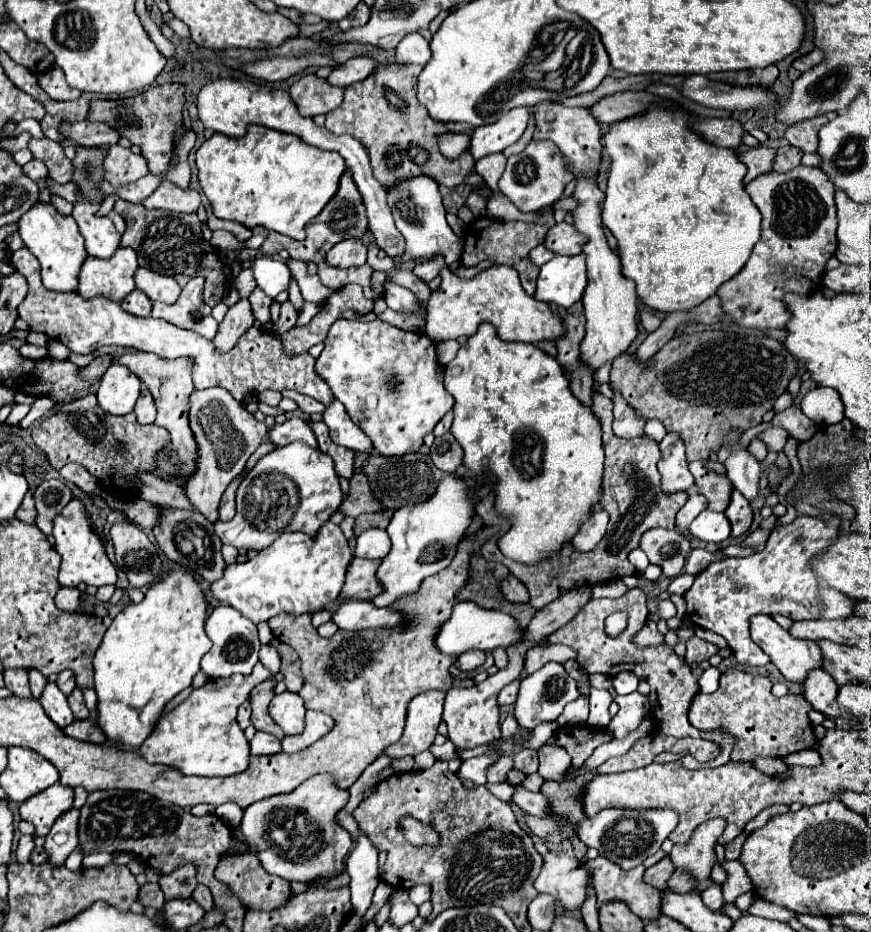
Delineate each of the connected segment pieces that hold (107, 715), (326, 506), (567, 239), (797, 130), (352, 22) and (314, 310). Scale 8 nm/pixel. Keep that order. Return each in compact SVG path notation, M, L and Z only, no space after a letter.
M173 569L147 589L141 603L127 605L113 619L93 659L99 697L97 725L105 729L109 741L139 747L165 703L191 685L201 657L211 649L203 631L207 609L209 603L199 581L183 569Z
M297 441L277 447L247 473L237 489L237 515L227 523L217 523L215 531L225 545L261 551L285 531L303 531L315 537L319 527L339 509L341 501L343 493L333 459Z
M557 223L547 233L547 239L545 239L545 247L557 255L577 255L581 253L585 243L587 243L587 237L569 223Z
M819 115L819 117L813 117L809 121L803 121L803 123L797 123L793 127L789 127L785 131L785 139L801 149L803 153L815 153L817 147L819 147L819 129L829 123L829 117L827 115Z
M361 1L357 7L355 7L355 11L353 13L349 13L349 17L345 17L343 21L339 21L339 27L343 29L343 31L347 31L347 29L351 29L351 27L357 27L357 25L365 25L367 21L369 21L369 7Z
M305 303L305 305L303 305L303 311L299 313L297 325L307 325L319 311L321 311L321 305L319 305L319 303Z

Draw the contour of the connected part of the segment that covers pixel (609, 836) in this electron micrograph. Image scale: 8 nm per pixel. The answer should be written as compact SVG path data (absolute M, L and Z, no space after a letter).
M603 809L597 817L587 817L577 825L577 837L587 845L595 847L601 857L617 863L623 869L641 865L649 855L661 849L661 843L677 827L679 815L673 809Z

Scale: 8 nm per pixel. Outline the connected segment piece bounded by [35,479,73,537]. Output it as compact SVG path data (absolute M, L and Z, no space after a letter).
M49 479L43 481L37 487L35 493L35 505L37 505L37 527L41 529L41 533L45 537L51 535L51 527L53 527L53 517L73 499L69 487L63 481L57 479Z

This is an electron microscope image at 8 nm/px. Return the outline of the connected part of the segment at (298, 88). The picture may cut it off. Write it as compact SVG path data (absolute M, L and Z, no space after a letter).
M303 75L297 83L293 83L289 95L297 103L299 113L305 117L329 113L343 101L341 87L333 87L325 79L317 79L315 75Z

